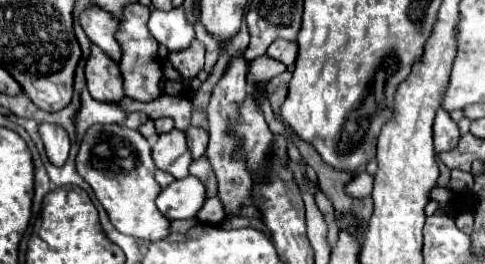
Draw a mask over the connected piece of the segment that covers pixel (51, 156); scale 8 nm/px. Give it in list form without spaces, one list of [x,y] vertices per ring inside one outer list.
[[[39,123],[39,135],[45,145],[47,159],[61,167],[67,161],[69,155],[69,135],[63,127],[53,125],[53,123]]]

